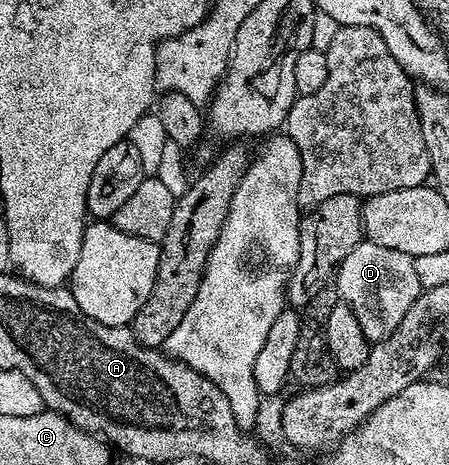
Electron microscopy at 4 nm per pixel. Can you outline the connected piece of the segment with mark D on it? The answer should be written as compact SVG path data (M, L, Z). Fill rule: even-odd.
M366 240L355 246L351 255L337 266L335 288L340 300L355 311L355 317L363 327L363 335L370 343L390 337L399 323L403 323L403 315L411 311L411 303L415 303L423 291L419 275L415 275L413 258L403 251L391 251L391 247L379 247Z

